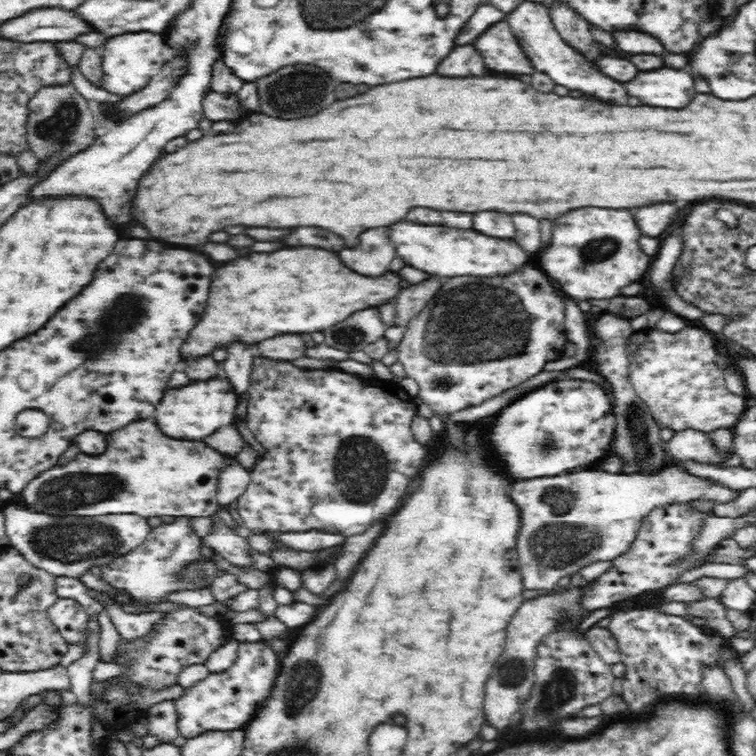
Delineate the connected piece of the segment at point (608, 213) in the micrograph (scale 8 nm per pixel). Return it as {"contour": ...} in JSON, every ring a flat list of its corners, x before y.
{"contour":[[582,208,572,210,560,218,554,220,554,234,548,248,542,250,538,258,534,258,534,264,540,266,548,278,554,282,558,290,572,297,576,302,581,300,608,300,620,295,624,286,630,286,632,282,638,282,644,272,651,267,653,258,639,248,637,240,641,237,636,232,636,226,632,222,632,216,628,210,604,210,604,208]]}

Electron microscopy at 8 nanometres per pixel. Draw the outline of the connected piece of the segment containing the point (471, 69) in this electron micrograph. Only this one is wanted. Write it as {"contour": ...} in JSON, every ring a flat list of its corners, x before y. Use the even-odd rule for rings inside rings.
{"contour":[[468,44,468,46,456,46,448,58,444,58,440,62,440,66,436,66,436,74,438,76,460,76,460,78,468,78,468,76,488,76,490,70,486,70,484,60,480,58,480,54,476,54,476,50]]}

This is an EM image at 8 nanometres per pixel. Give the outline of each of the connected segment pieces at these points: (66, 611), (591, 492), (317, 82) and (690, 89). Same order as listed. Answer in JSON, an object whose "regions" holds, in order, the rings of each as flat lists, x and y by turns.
{"regions":[[[58,599,48,610,48,618,59,628,68,644,82,646,88,652,88,616,81,603,72,599]],[[672,464,658,476,623,476,582,470,564,476,514,482,508,498,520,510,516,550,524,589,553,589,559,579,571,577,591,561,620,556,634,540,640,522,659,505,700,498,728,503,736,497,736,491,710,485,700,477,679,471]],[[288,64,282,66,274,73,260,77,256,82,258,94,260,94,260,108,268,116,284,118,284,120,294,120,294,118,304,118,304,116,314,116,328,108,332,102,336,102,336,88,338,80,332,78,326,70,320,66,310,66,310,64]],[[662,68,640,72,638,78,624,84,630,96,640,98,648,106,684,108,694,98,694,80,682,70]]]}

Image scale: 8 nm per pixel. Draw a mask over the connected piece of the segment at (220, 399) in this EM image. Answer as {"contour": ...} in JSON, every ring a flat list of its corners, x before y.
{"contour":[[212,379,202,382,194,382,190,386,178,388,178,390,168,390,164,394,160,406,156,406,154,420,158,428,170,438,190,442,202,442,208,437,212,437,214,432,220,428,228,426,234,422,236,406,238,406,237,396,232,392,232,386,227,380]]}

